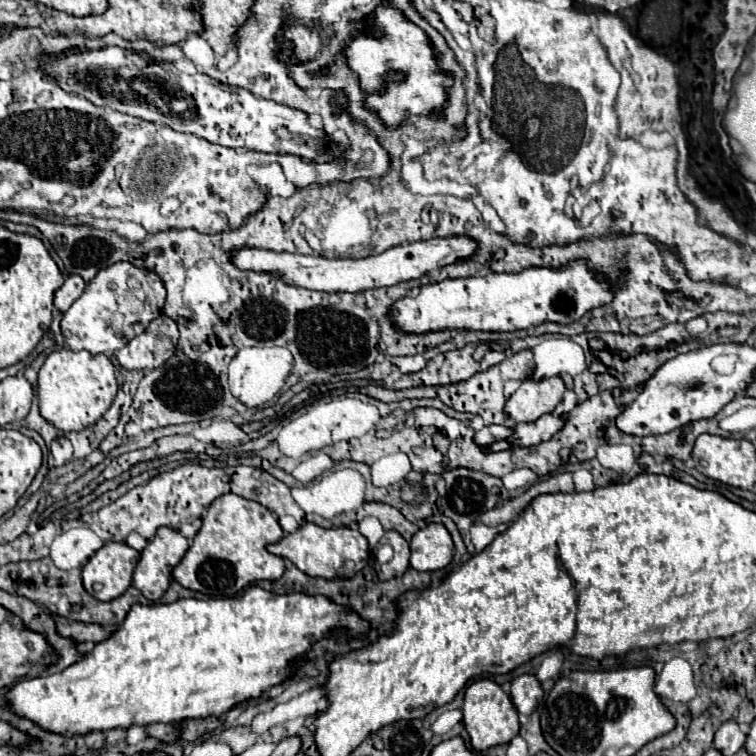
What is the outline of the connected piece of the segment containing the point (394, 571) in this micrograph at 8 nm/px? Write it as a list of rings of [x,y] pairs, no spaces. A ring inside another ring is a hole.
[[[391,530],[391,532],[385,532],[383,538],[379,540],[379,546],[383,544],[389,544],[395,554],[387,564],[375,564],[379,580],[391,580],[391,578],[403,576],[403,572],[409,568],[409,556],[411,556],[407,540],[399,532]]]

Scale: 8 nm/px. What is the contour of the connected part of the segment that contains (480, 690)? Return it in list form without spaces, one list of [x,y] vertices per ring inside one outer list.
[[[475,680],[465,692],[463,704],[463,724],[471,736],[471,744],[475,750],[487,750],[497,744],[507,744],[511,738],[519,734],[519,714],[503,688],[493,680]]]

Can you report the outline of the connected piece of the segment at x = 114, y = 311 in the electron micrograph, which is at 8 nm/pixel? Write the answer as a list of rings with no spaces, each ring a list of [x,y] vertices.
[[[115,262],[99,270],[97,276],[87,284],[85,292],[71,304],[67,312],[63,312],[63,338],[71,350],[87,350],[91,354],[113,356],[163,312],[165,296],[165,284],[155,272],[137,268],[131,262]]]

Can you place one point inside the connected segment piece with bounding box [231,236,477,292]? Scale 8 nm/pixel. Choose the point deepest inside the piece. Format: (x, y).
(407, 261)

